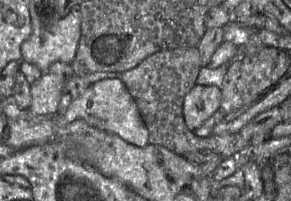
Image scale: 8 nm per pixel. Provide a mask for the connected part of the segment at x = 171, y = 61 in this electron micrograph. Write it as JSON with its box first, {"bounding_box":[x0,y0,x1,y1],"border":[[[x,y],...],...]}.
{"bounding_box":[121,46,248,158],"border":[[[198,46],[181,47],[149,56],[135,68],[122,73],[121,80],[135,100],[148,129],[149,144],[165,147],[181,156],[201,150],[213,151],[223,158],[242,154],[248,146],[240,133],[200,138],[185,124],[184,99],[195,86],[200,69],[201,59]]]}

